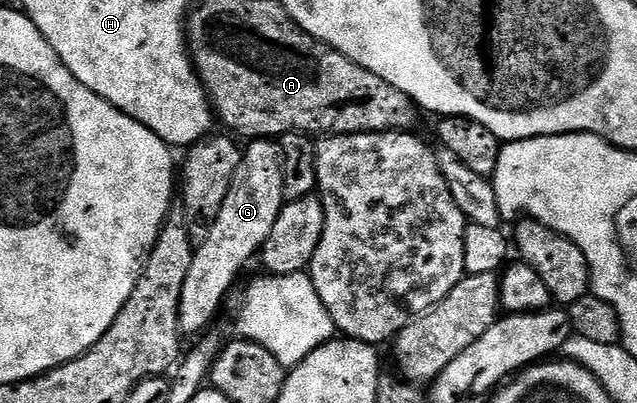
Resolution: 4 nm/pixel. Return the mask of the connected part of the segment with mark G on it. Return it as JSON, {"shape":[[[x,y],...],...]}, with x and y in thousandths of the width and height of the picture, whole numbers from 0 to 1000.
{"shape":[[[422,345],[392,347],[383,362],[369,444],[363,444],[356,494],[328,561],[320,598],[308,610],[300,672],[294,672],[281,762],[286,829],[316,831],[327,819],[322,814],[339,792],[372,685],[389,663],[391,645],[396,638],[399,645],[414,618],[419,583],[425,583],[425,563],[432,563],[449,496],[447,414],[440,367]]]}

